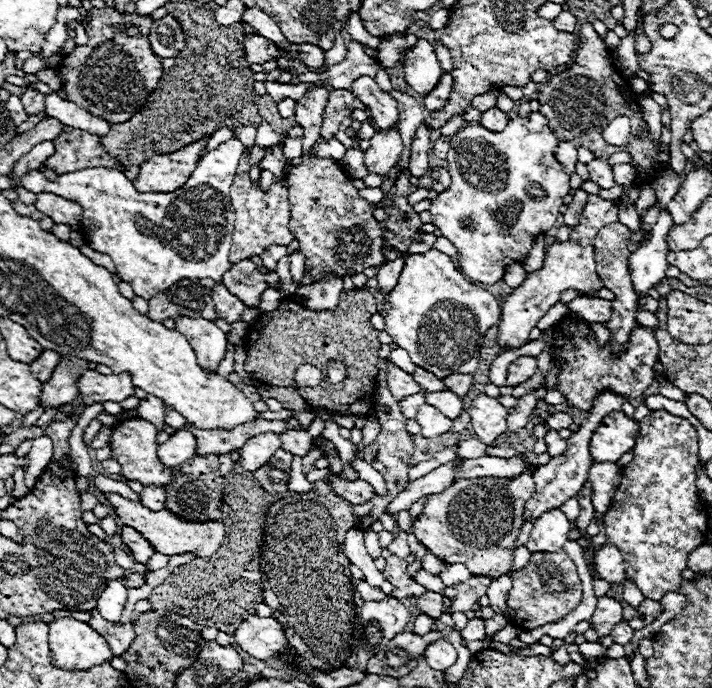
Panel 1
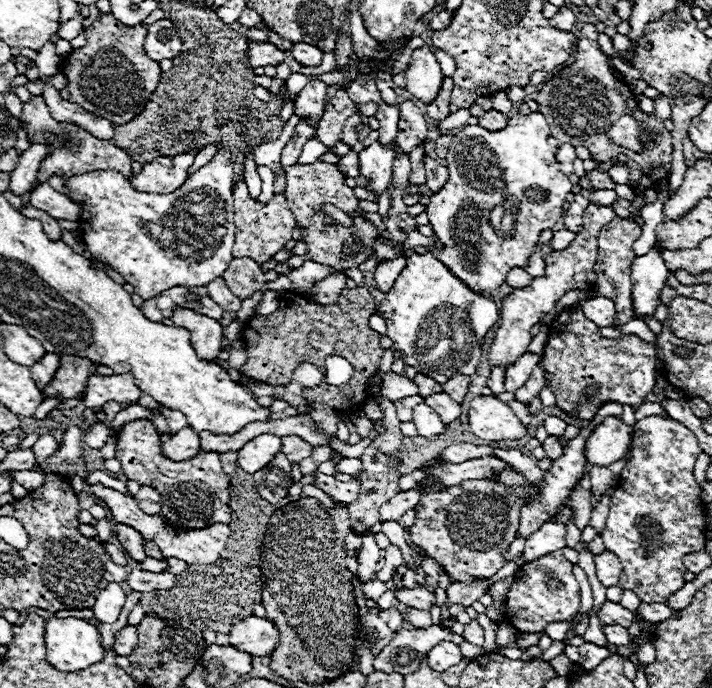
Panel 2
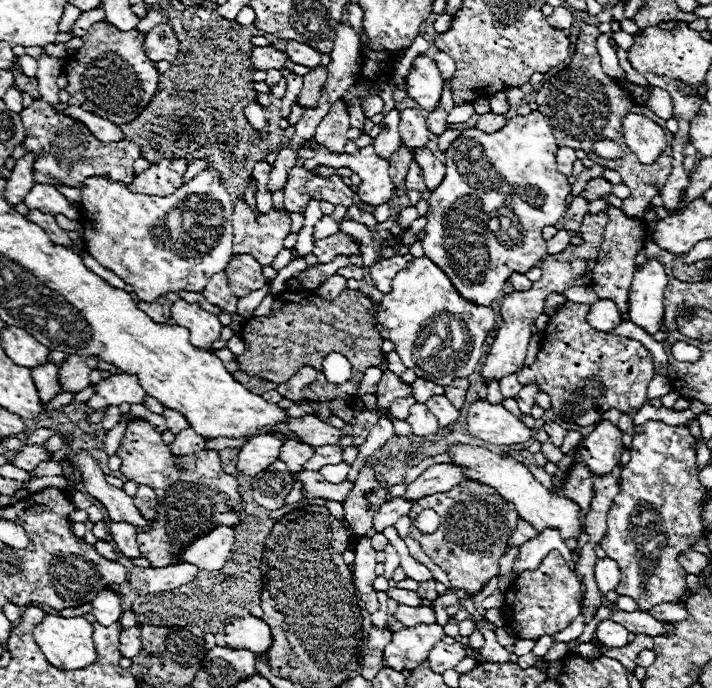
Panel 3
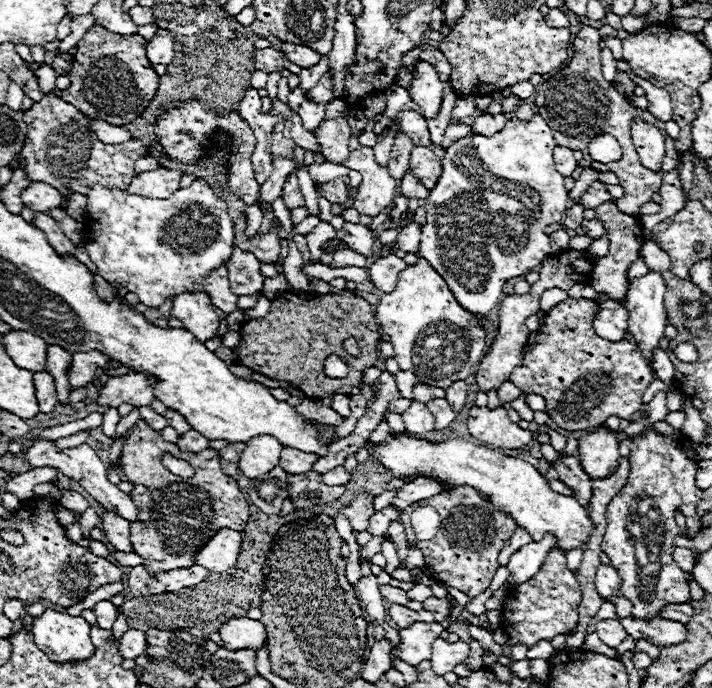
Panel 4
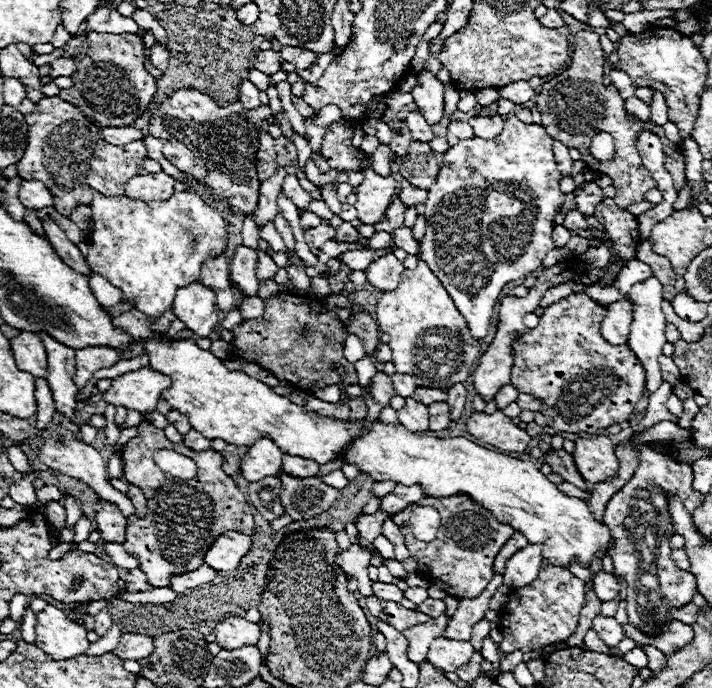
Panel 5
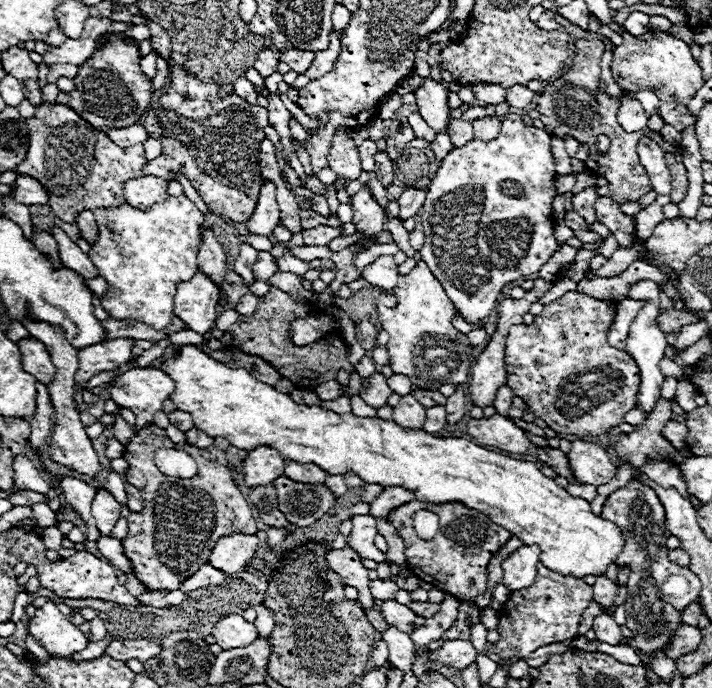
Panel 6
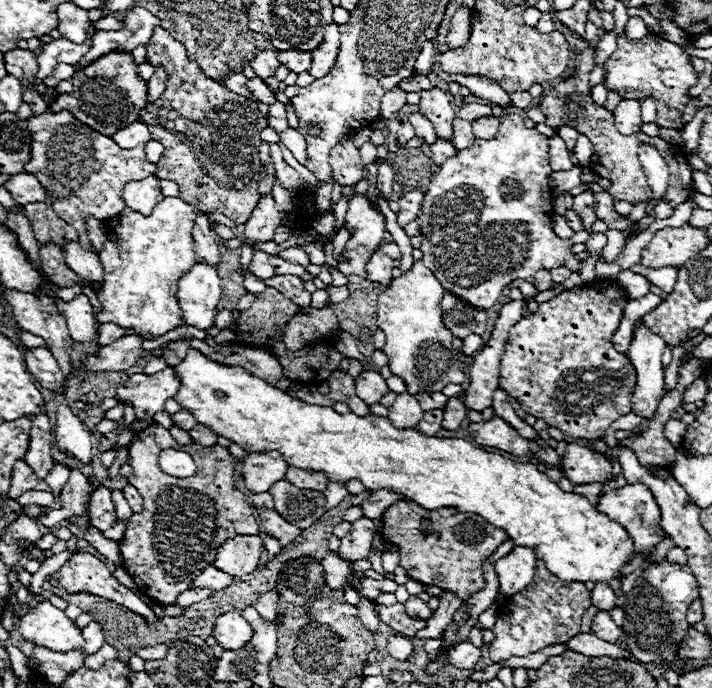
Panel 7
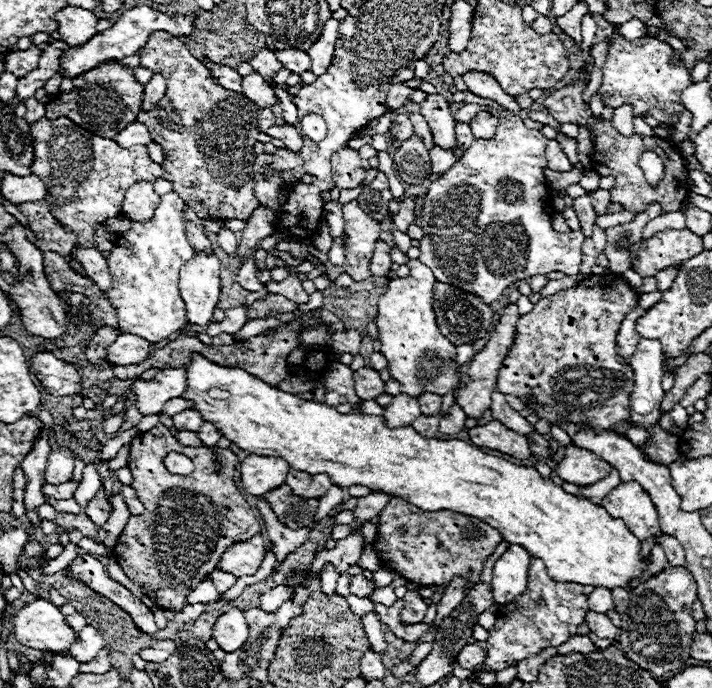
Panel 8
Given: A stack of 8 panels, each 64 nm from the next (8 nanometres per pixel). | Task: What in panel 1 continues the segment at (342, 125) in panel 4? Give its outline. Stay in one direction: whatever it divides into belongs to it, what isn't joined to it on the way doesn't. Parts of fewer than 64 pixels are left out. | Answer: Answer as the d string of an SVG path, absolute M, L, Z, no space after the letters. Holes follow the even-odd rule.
M332 90L328 94L328 102L324 108L324 122L322 122L322 138L332 138L338 132L338 126L344 118L350 116L350 112L360 106L360 100L350 90Z

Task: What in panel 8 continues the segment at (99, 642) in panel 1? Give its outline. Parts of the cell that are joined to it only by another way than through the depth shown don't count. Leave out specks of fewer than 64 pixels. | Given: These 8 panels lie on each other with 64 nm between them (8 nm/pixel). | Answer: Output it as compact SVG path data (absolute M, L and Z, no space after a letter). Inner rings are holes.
M32 600L14 616L14 636L36 650L64 652L78 642L78 632L66 624L66 616L48 600Z

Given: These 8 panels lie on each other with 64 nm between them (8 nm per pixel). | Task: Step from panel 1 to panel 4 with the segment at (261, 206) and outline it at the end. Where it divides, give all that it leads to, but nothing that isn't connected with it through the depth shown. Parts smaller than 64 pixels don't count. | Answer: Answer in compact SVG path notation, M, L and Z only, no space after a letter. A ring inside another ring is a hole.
M246 216L238 218L236 226L234 226L234 246L240 248L240 250L250 250L252 254L256 254L256 258L260 262L266 262L266 264L274 264L280 256L280 222L278 218L274 218L274 224L272 228L266 232L266 234L256 234L254 240L248 240L246 236L246 226L248 226L248 220Z

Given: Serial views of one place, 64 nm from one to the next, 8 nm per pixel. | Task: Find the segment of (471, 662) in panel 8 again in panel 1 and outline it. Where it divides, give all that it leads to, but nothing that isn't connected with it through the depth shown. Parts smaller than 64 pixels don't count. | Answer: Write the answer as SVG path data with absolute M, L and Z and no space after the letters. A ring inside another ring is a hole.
M438 640L434 644L428 644L426 652L424 652L424 658L426 658L428 666L434 668L434 670L450 668L456 662L456 656L458 656L456 648L446 640Z

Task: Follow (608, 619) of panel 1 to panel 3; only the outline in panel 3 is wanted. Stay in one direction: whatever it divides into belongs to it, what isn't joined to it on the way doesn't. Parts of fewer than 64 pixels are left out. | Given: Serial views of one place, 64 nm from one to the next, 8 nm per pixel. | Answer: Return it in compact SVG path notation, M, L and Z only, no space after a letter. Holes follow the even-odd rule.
M610 606L610 612L612 612L612 616L610 616L612 622L618 622L618 624L626 626L626 630L630 630L634 634L648 634L648 636L654 638L654 636L664 632L662 622L654 620L646 612L638 612L638 610L636 612L624 612L624 610L618 610L614 606Z

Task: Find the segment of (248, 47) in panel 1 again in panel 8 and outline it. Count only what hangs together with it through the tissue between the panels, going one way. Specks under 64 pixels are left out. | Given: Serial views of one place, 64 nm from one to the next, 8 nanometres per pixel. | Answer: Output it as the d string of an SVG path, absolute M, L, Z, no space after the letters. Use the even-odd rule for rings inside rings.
M260 50L252 60L250 60L250 66L262 74L262 78L266 78L266 82L274 80L276 72L282 68L282 64L276 60L276 54L272 50Z

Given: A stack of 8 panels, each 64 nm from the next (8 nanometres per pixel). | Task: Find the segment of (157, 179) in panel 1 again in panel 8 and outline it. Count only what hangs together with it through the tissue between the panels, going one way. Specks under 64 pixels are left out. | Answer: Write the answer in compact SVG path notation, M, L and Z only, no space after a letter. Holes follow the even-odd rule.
M136 182L124 194L124 216L132 220L150 220L160 202L160 196L154 192L152 182Z

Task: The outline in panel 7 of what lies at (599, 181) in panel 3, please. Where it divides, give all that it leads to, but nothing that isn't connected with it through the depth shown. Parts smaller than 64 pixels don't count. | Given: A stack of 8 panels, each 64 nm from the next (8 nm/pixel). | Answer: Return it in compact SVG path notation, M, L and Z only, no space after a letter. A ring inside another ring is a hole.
M586 190L586 192L578 194L578 196L574 196L574 208L572 210L582 218L584 230L590 232L592 224L598 220L596 214L594 214L594 192Z

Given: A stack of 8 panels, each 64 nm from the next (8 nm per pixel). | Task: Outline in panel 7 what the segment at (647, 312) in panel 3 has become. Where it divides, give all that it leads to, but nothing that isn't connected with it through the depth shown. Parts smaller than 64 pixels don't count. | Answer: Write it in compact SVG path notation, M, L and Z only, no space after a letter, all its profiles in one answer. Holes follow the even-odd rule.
M630 270L622 272L618 276L618 284L626 290L628 298L634 300L634 298L642 298L646 294L650 294L650 282L644 278L644 276L638 276L638 274L632 274ZM642 318L634 326L634 338L630 342L628 358L636 366L636 388L632 394L632 412L650 418L658 408L658 400L664 392L664 368L662 352L666 342L642 324Z

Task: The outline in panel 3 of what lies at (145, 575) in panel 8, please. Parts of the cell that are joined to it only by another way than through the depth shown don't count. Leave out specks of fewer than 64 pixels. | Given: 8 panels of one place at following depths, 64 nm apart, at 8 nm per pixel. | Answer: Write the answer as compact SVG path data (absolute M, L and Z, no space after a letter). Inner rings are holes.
M134 420L128 424L124 440L116 454L122 460L120 470L124 472L124 476L138 484L150 486L152 490L156 490L160 504L166 504L166 508L156 514L150 532L138 530L138 546L142 550L142 556L148 558L154 568L172 564L176 560L172 554L178 552L182 544L190 542L190 538L206 534L220 524L236 526L240 522L236 508L240 502L240 494L232 492L234 476L222 470L216 450L200 450L188 456L172 456L168 446L160 438L160 432L156 432L144 420Z

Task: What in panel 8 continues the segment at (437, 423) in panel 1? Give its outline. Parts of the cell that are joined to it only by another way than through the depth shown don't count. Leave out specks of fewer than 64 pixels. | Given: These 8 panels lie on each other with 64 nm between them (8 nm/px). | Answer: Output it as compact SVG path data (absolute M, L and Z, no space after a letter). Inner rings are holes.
M398 394L394 396L390 406L384 406L384 420L390 428L402 428L402 426L410 426L418 416L422 416L420 412L420 404L416 398L410 398L406 394Z

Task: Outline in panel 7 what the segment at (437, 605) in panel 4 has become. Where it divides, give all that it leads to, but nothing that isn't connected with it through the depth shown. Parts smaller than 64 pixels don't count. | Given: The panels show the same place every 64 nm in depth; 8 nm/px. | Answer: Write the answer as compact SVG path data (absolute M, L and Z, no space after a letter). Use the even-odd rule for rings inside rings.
M410 596L408 602L404 602L404 606L406 606L406 612L408 612L412 618L422 618L422 620L426 620L426 618L430 618L430 614L432 614L432 610L428 608L428 604L422 602L422 600L418 600L416 596Z

